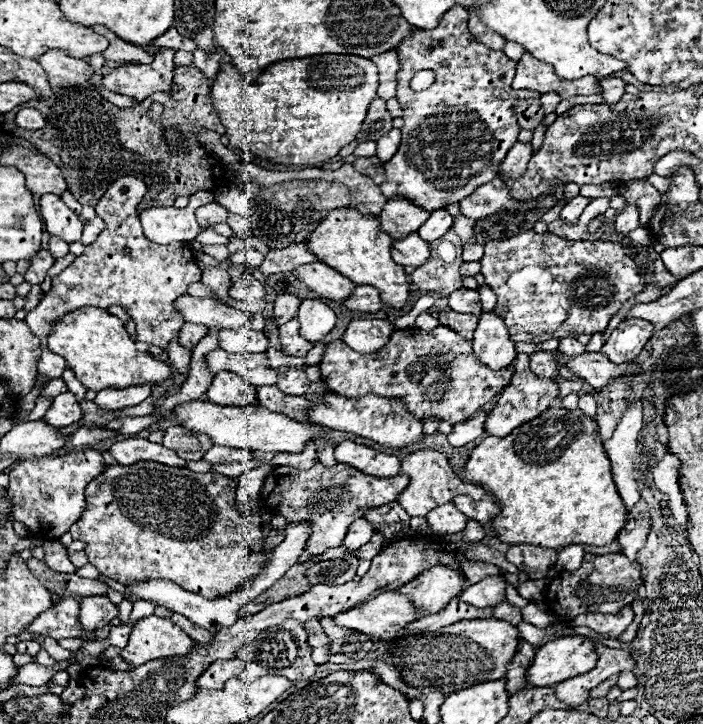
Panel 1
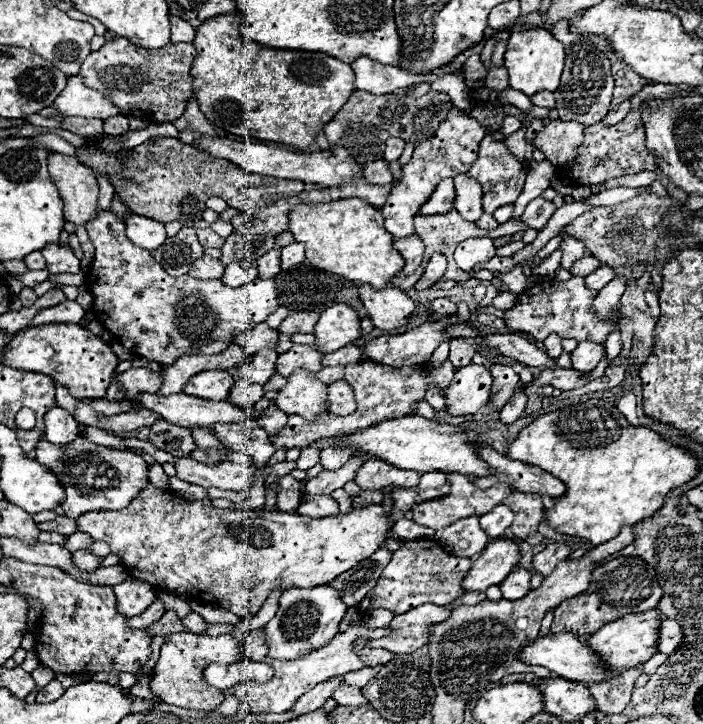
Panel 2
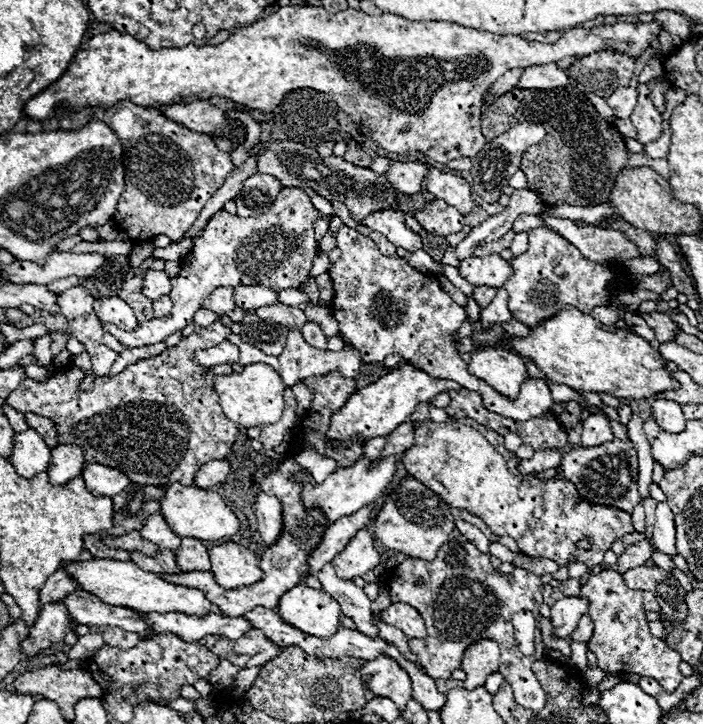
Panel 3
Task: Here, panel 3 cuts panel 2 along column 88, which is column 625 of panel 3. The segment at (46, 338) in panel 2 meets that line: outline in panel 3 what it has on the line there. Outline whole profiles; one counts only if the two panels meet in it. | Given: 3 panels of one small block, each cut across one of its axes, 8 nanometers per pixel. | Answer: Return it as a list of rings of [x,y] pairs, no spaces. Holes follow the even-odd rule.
[[[566,306],[556,316],[542,320],[530,330],[528,336],[506,336],[510,340],[510,350],[522,358],[530,358],[546,378],[556,384],[566,384],[572,390],[636,400],[650,398],[656,392],[678,386],[678,382],[672,380],[670,372],[664,368],[664,358],[660,358],[660,352],[644,338],[616,326],[604,326],[574,306]]]

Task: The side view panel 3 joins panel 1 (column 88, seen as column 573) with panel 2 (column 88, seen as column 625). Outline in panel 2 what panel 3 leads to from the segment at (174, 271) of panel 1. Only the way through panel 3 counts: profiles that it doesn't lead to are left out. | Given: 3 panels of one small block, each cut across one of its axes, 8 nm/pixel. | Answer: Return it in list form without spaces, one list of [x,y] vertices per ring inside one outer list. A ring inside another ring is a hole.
[[[100,210],[96,218],[86,222],[86,230],[90,240],[96,246],[96,254],[92,260],[92,268],[88,272],[86,284],[94,294],[92,310],[98,322],[110,330],[118,342],[122,342],[128,350],[136,352],[142,358],[172,364],[182,354],[218,354],[226,350],[234,340],[232,332],[246,330],[254,324],[260,324],[278,308],[278,294],[274,280],[254,280],[240,288],[230,288],[222,284],[222,280],[196,280],[188,274],[184,276],[170,276],[164,268],[150,256],[148,250],[142,250],[128,242],[126,238],[126,224],[120,216],[110,210]]]

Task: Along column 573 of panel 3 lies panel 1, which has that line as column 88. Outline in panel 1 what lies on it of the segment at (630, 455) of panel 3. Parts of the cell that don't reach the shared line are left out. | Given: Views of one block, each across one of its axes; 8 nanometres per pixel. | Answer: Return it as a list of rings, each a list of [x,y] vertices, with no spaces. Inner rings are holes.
[[[96,450],[70,452],[60,458],[44,456],[34,460],[24,460],[10,470],[10,486],[6,488],[12,496],[12,516],[14,520],[26,524],[30,534],[56,540],[82,516],[84,510],[84,486],[104,472],[102,454]]]

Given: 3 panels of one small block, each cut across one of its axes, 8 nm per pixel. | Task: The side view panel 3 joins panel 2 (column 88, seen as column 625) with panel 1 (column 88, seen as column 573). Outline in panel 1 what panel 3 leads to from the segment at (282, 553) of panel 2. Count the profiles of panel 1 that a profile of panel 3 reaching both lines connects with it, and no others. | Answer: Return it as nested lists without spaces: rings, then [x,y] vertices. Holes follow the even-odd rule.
[[[136,462],[132,466],[110,464],[86,490],[86,506],[78,522],[70,526],[74,540],[86,542],[86,556],[92,566],[106,578],[122,584],[142,580],[170,580],[188,592],[202,594],[204,598],[218,598],[246,584],[256,570],[266,562],[268,554],[260,554],[264,546],[262,528],[258,518],[242,514],[236,502],[236,480],[228,476],[206,472],[198,474],[188,468],[176,470],[160,466],[160,462]]]

